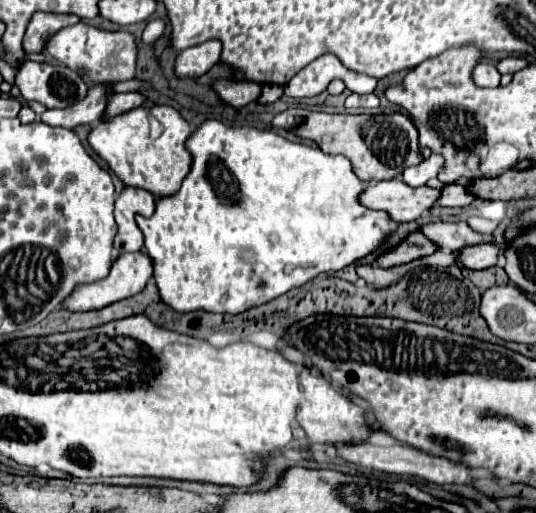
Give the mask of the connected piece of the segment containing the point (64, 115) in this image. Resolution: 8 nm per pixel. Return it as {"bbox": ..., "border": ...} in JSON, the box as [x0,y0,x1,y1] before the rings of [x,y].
{"bbox":[41,82,113,128],"border":[[[97,82],[87,90],[87,96],[81,102],[75,102],[63,110],[47,110],[41,114],[41,120],[49,126],[75,128],[77,124],[99,122],[105,114],[109,98],[113,96],[113,82]]]}

